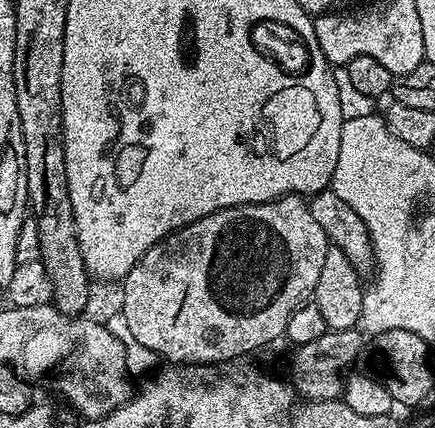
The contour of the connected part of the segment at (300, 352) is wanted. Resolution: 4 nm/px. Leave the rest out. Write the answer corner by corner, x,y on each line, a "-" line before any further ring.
359,328
329,329
314,343
295,346
292,358
288,361
288,377
293,390
304,396
305,402
339,401
344,396
344,381
353,372
356,360
361,360
366,349
366,337

